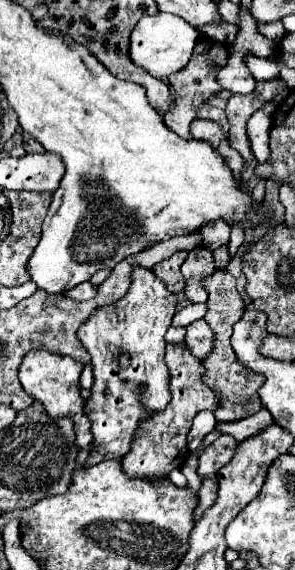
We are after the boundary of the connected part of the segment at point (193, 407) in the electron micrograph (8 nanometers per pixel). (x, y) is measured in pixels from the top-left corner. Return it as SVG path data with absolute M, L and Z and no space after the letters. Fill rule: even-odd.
M166 344L166 366L170 366L170 402L164 410L148 412L134 434L130 452L120 460L126 476L142 480L166 480L174 468L184 464L190 456L186 448L186 436L190 432L192 420L200 410L216 410L218 396L202 384L200 360L194 358L182 344Z

